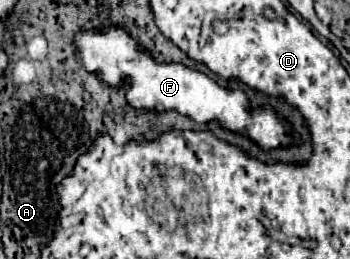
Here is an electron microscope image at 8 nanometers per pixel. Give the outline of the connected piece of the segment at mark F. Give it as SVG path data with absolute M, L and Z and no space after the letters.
M111 26L105 32L79 32L75 36L79 58L83 66L89 72L101 72L101 80L105 80L109 86L117 88L121 80L127 76L131 78L131 86L127 90L127 102L135 108L155 108L159 112L163 110L177 110L185 116L191 116L195 122L209 122L217 118L225 128L241 132L255 140L263 148L275 148L289 144L289 124L279 120L277 114L271 108L265 110L247 110L249 100L245 92L241 90L225 90L209 76L189 70L183 64L155 64L151 54L143 52L137 42L119 26Z

